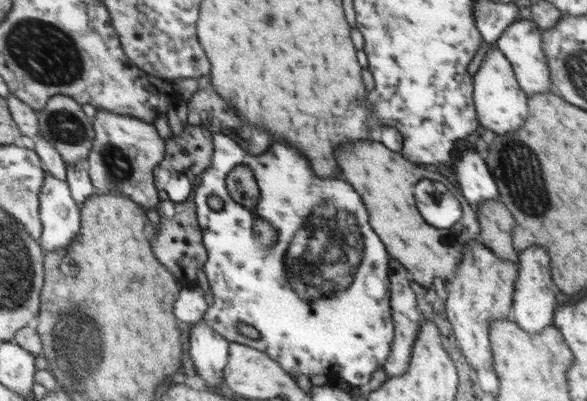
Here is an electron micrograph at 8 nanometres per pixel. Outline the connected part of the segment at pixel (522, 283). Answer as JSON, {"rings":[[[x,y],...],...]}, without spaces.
{"rings":[[[532,246],[532,250],[521,250],[517,253],[517,265],[519,274],[513,290],[510,319],[530,334],[540,333],[552,322],[554,312],[554,292],[550,288],[548,256],[542,248]]]}

